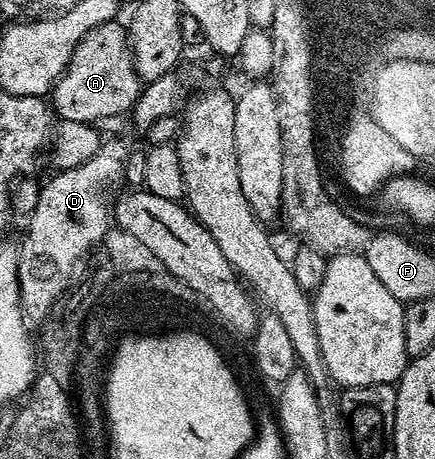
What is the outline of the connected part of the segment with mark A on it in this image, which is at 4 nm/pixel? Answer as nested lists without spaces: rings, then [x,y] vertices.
[[[121,21],[105,22],[92,32],[88,32],[76,44],[76,52],[72,52],[72,60],[68,60],[66,70],[58,77],[52,91],[52,109],[61,121],[80,121],[101,124],[105,118],[114,118],[117,114],[133,111],[136,100],[142,92],[143,81],[138,77],[134,67],[134,56],[130,46],[128,30]]]

